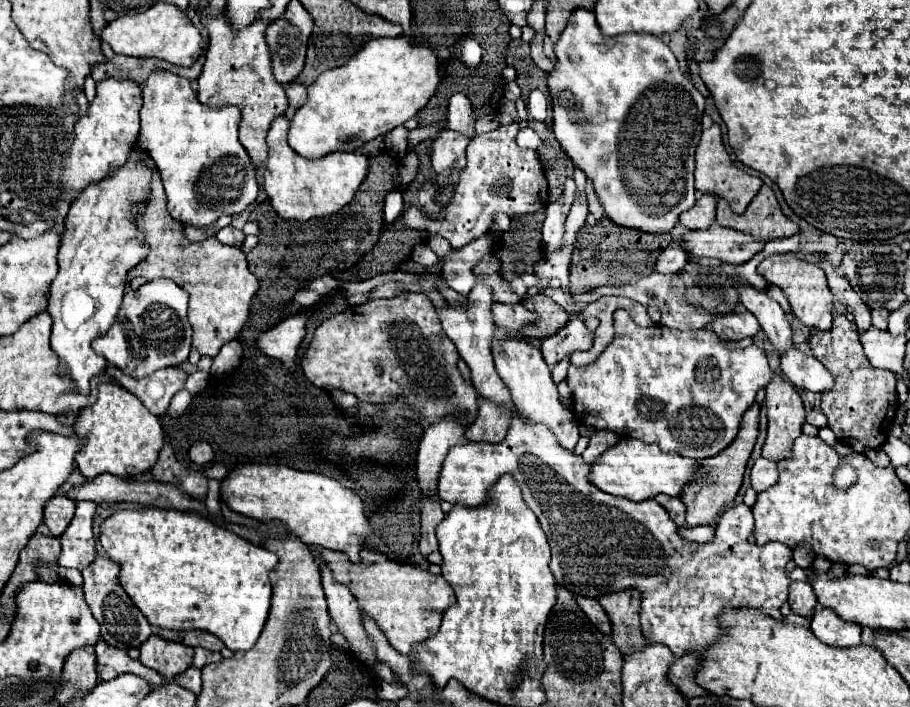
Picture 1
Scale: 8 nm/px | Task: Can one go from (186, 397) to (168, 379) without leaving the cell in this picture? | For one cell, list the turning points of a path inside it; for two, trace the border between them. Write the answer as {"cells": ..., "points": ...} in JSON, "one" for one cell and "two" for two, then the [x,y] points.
{"cells":"two","points":[[166,414],[166,410],[170,405],[170,400],[172,399],[172,396],[174,396],[176,392],[185,389]]}

